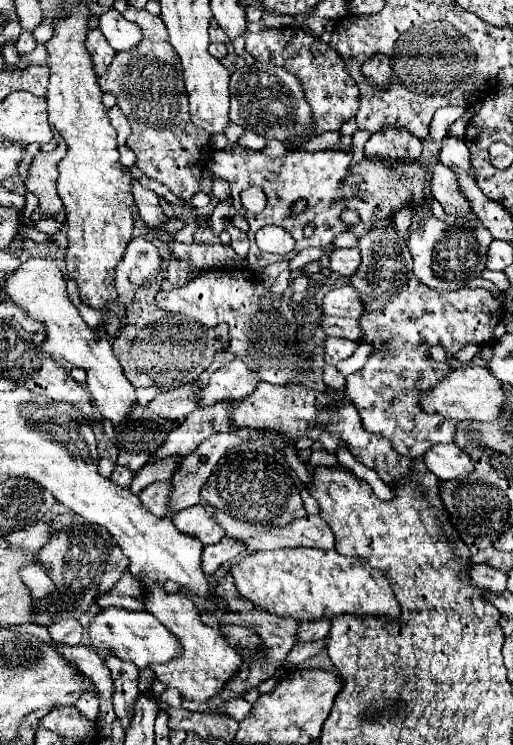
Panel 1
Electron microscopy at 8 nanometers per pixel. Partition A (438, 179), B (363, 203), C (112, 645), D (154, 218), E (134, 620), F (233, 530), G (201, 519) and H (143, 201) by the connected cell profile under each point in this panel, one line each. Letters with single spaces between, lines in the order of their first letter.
A
B
C E
D H
F
G

